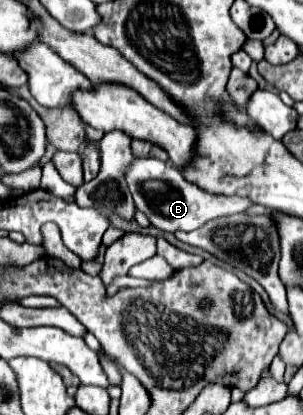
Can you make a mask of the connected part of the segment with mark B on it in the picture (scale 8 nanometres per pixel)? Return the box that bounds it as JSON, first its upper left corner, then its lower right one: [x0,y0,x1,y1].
[125,157,253,233]

